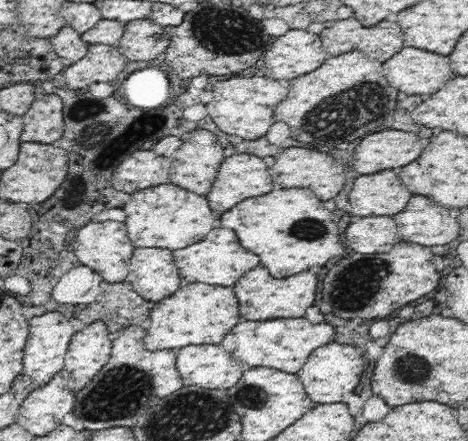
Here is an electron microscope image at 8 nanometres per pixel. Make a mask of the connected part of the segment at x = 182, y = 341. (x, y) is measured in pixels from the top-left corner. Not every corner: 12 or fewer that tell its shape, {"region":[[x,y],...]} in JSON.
{"region":[[194,282],[150,310],[146,350],[220,344],[232,288]]}

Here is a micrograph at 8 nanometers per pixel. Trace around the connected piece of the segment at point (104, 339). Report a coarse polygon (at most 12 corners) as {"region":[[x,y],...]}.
{"region":[[104,321],[74,333],[63,364],[92,380],[109,361]]}

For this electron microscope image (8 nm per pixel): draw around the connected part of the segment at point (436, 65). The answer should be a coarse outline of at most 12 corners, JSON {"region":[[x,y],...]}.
{"region":[[404,47],[383,62],[393,88],[434,94],[450,60]]}

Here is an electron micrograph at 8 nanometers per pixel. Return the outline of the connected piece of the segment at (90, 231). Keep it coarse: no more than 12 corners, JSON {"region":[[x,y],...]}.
{"region":[[125,222],[86,224],[74,242],[80,264],[124,283],[135,247]]}

